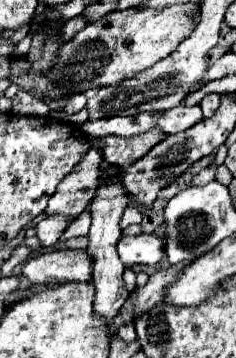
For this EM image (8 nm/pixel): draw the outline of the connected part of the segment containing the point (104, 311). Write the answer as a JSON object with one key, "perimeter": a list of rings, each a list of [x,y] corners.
{"perimeter":[[[111,165],[107,169],[109,177],[105,177],[105,183],[99,187],[91,207],[89,207],[89,213],[93,217],[93,225],[91,225],[91,231],[89,231],[89,247],[87,251],[91,253],[93,257],[93,277],[91,277],[91,283],[95,285],[95,303],[93,303],[93,311],[97,311],[97,315],[105,321],[105,327],[109,331],[109,337],[113,337],[111,333],[111,319],[115,319],[115,315],[119,313],[119,307],[123,307],[123,303],[127,301],[129,297],[129,291],[125,289],[125,281],[123,281],[123,269],[125,265],[121,263],[117,251],[115,251],[115,243],[119,241],[121,237],[121,227],[119,227],[119,221],[123,217],[123,211],[129,203],[129,197],[127,197],[127,191],[125,187],[121,185],[121,171]]]}

